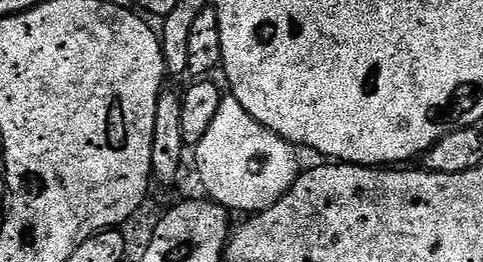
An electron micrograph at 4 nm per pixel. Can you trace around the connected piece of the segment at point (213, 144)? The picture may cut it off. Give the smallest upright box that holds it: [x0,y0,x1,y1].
[193,96,300,215]

